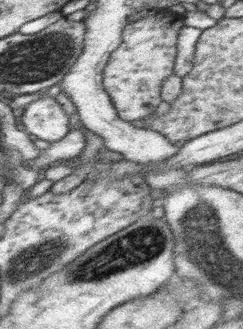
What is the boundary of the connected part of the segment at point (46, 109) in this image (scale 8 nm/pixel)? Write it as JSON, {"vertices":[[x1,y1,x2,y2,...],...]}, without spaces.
{"vertices":[[42,92,40,99,36,99,26,105,21,120,30,134,34,134,34,136,39,138,44,138,46,142,56,142,69,133,69,116,65,113,65,110,61,107,61,104,56,98,48,97,45,95,45,92]]}

